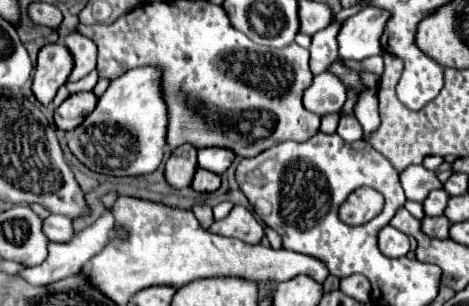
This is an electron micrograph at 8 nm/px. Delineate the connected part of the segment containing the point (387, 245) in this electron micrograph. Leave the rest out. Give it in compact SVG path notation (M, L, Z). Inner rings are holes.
M384 226L384 230L380 230L378 244L380 244L380 250L384 252L384 256L388 256L388 258L406 256L410 250L410 238L392 226Z

